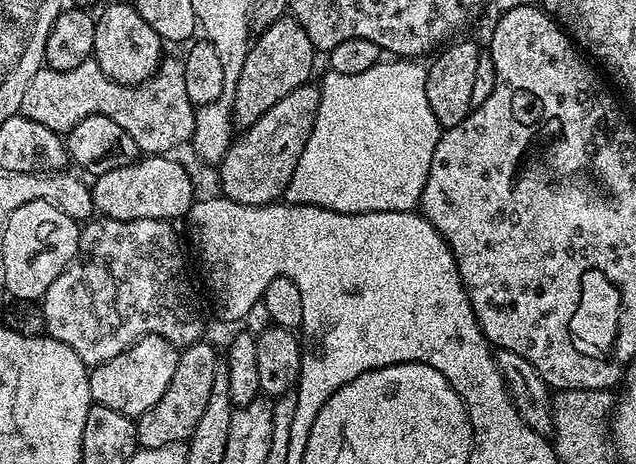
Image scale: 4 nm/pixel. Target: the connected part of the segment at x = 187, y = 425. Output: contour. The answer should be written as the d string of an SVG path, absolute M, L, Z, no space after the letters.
M207 341L180 350L177 369L173 373L173 381L169 381L169 389L165 389L165 397L161 397L153 409L138 416L135 428L140 447L160 447L190 440L193 429L197 429L197 421L201 421L201 413L205 413L205 405L209 405L209 393L213 393L213 377L220 366L220 356L219 359L215 356L214 349Z

